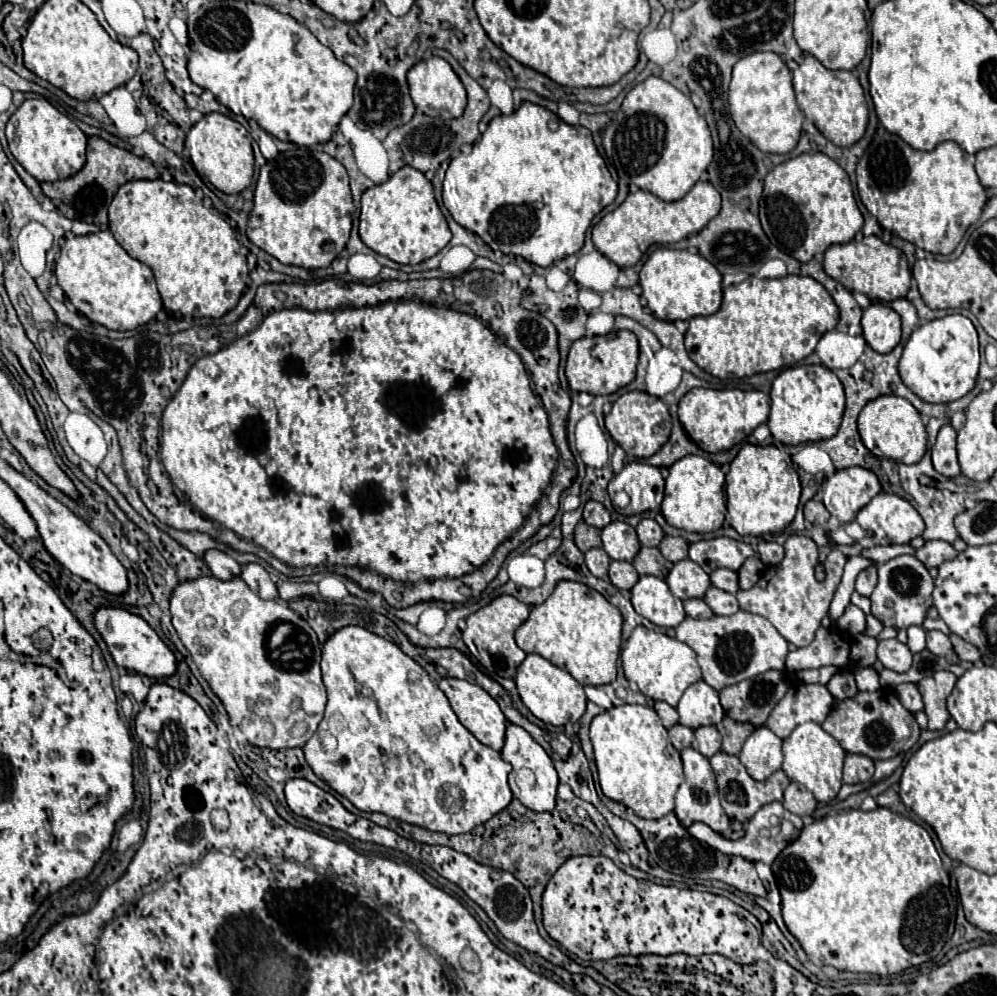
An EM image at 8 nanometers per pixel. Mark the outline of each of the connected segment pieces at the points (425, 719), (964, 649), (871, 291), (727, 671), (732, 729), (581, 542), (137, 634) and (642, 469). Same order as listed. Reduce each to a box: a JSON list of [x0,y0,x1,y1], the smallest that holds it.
[[304,626,512,834],[950,634,980,664],[824,236,912,302],[676,610,788,690],[716,716,754,756],[574,522,602,552],[94,606,176,678],[608,462,664,516]]

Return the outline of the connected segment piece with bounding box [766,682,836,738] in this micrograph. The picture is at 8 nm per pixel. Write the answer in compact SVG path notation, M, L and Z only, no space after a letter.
M794 684L786 696L772 710L766 726L778 736L786 738L798 724L816 722L822 724L824 718L834 708L836 700L826 686L820 684Z

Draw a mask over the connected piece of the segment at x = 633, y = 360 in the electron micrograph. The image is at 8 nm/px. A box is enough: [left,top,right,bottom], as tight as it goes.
[566,330,638,396]

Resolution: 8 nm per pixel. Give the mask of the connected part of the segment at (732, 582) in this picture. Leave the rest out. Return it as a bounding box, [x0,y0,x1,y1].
[710,568,740,594]

